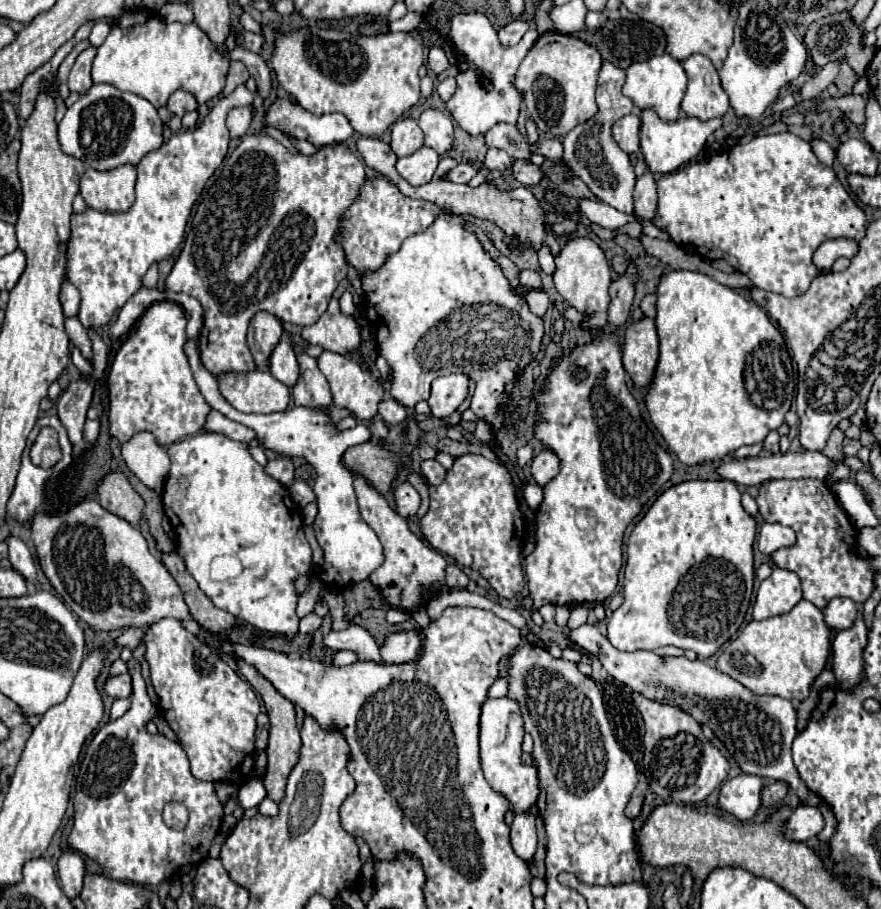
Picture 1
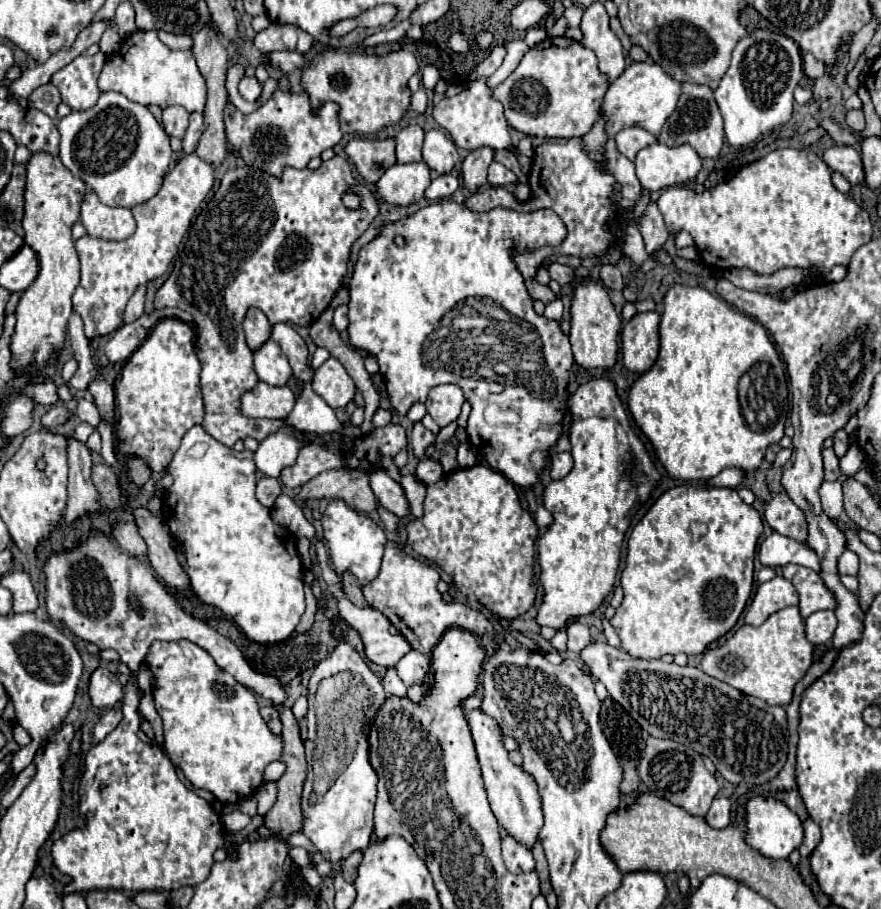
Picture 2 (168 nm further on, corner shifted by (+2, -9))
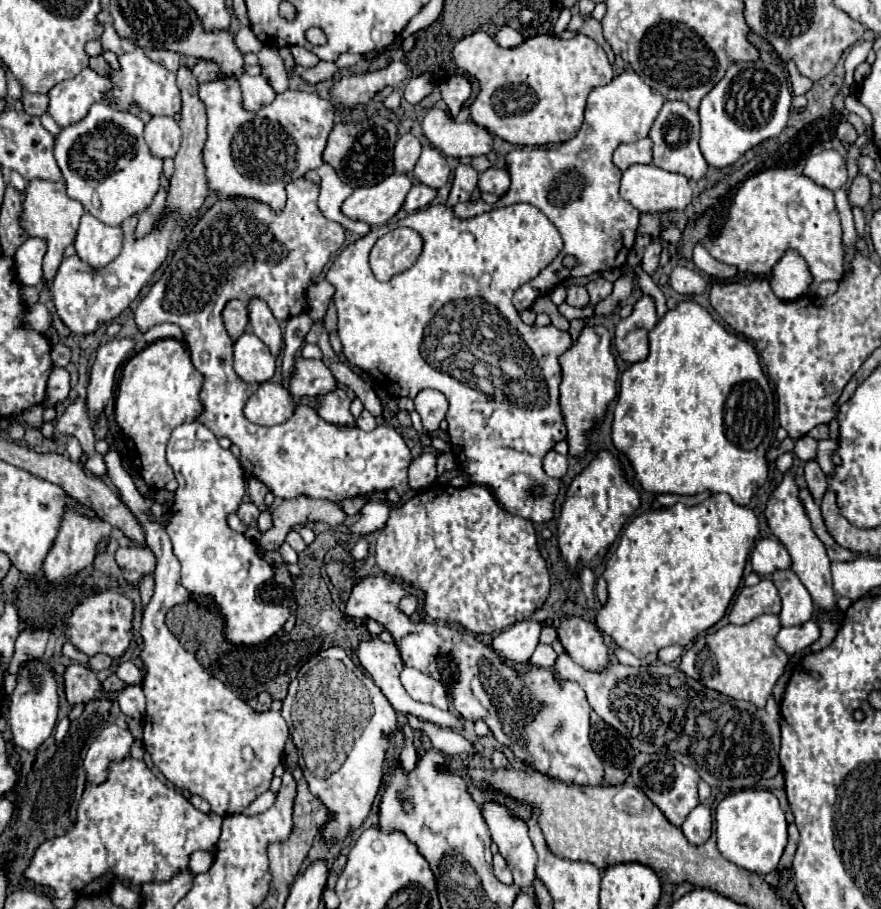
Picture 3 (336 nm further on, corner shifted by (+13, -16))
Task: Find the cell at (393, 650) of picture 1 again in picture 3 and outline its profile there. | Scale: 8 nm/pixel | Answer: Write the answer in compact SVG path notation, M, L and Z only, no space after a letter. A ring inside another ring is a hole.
M404 666L400 672L400 682L406 688L406 692L410 694L410 698L424 702L424 704L432 704L442 710L448 710L446 692L444 692L444 686L440 680L436 680L416 668Z

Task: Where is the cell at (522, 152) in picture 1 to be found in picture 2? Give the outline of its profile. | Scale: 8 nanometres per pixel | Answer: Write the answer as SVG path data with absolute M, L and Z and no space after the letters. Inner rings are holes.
M479 147L471 151L463 161L463 183L471 193L487 183L487 167L493 161L493 149Z

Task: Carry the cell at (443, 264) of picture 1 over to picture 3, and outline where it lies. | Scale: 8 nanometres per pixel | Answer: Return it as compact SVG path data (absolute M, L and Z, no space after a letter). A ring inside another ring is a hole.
M444 204L428 206L426 210L398 220L398 226L408 226L422 236L424 248L416 264L392 276L388 282L380 282L372 276L368 254L374 242L394 226L396 224L386 224L354 244L348 244L326 274L326 280L336 288L334 302L338 310L342 354L352 366L368 372L396 398L414 398L426 388L440 390L448 398L448 434L462 470L459 477L450 481L452 486L462 487L462 482L490 486L506 512L534 522L550 520L560 480L546 476L542 460L558 440L566 440L566 426L558 400L558 386L562 380L558 356L570 348L572 338L552 324L524 324L512 304L512 294L558 256L562 250L560 232L530 204L494 208L470 220L456 218L452 208ZM460 352L470 352L470 360L460 358Z

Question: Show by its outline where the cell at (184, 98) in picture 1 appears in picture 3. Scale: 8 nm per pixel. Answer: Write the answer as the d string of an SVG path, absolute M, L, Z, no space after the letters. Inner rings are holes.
M154 116L144 130L150 152L158 158L174 158L180 148L180 126L170 116Z

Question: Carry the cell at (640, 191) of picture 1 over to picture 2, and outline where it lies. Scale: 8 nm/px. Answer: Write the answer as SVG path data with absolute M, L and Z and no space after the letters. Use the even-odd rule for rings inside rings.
M649 203L645 209L645 217L641 219L641 227L639 227L643 239L645 239L645 249L649 255L653 255L655 251L661 251L663 243L669 237L669 231L665 227L663 215L657 209L657 203Z

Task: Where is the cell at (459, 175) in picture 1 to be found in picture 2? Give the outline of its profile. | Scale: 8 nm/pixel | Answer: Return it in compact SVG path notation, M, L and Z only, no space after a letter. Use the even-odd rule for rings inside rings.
M439 175L431 181L431 185L425 189L425 197L431 199L431 201L437 201L437 199L445 199L449 197L455 189L459 187L459 181L455 175Z

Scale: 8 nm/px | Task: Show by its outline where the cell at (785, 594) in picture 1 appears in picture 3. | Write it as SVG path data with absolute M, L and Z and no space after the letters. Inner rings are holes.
M760 580L756 586L746 586L738 594L732 610L730 610L730 622L736 626L752 622L760 614L780 614L782 600L778 596L776 586L772 580Z

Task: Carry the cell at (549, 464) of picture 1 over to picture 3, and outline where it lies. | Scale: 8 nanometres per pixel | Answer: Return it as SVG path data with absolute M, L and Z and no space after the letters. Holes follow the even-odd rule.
M554 450L546 454L546 458L544 458L544 472L550 478L562 478L566 474L566 468L568 468L566 456L562 456L562 454L554 452Z

